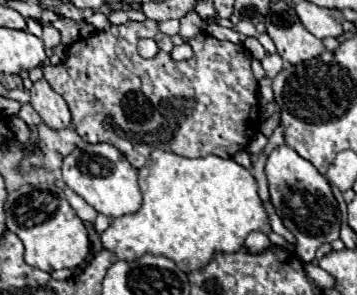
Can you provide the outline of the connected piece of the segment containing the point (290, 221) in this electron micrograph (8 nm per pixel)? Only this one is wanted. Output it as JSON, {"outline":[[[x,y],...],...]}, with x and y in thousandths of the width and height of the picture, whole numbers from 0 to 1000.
{"outline":[[[787,492],[754,519],[742,553],[742,593],[754,614],[759,695],[770,702],[770,722],[782,729],[793,763],[832,810],[826,858],[843,871],[843,885],[871,892],[882,878],[882,851],[905,824],[950,810],[955,715],[944,702],[944,675],[922,614],[866,546],[838,532],[810,492]]]}

